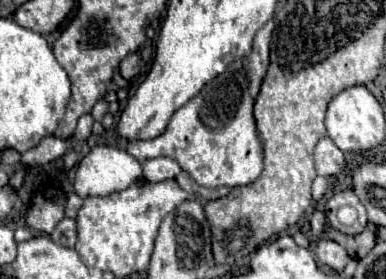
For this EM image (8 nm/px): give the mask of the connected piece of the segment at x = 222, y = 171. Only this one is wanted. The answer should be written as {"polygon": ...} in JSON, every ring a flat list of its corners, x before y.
{"polygon":[[274,20,266,22,256,32,252,52,246,58,234,60,224,74,208,82,198,96,194,96,184,108,180,108,174,114,170,128,162,136,154,140,134,140,128,144,128,152,140,162,158,156,172,158,180,164,182,170,188,170,188,174,200,186,234,188,252,184,262,172,262,158,264,158,262,144,256,134,252,106,258,96,264,74,268,70,272,30]]}

